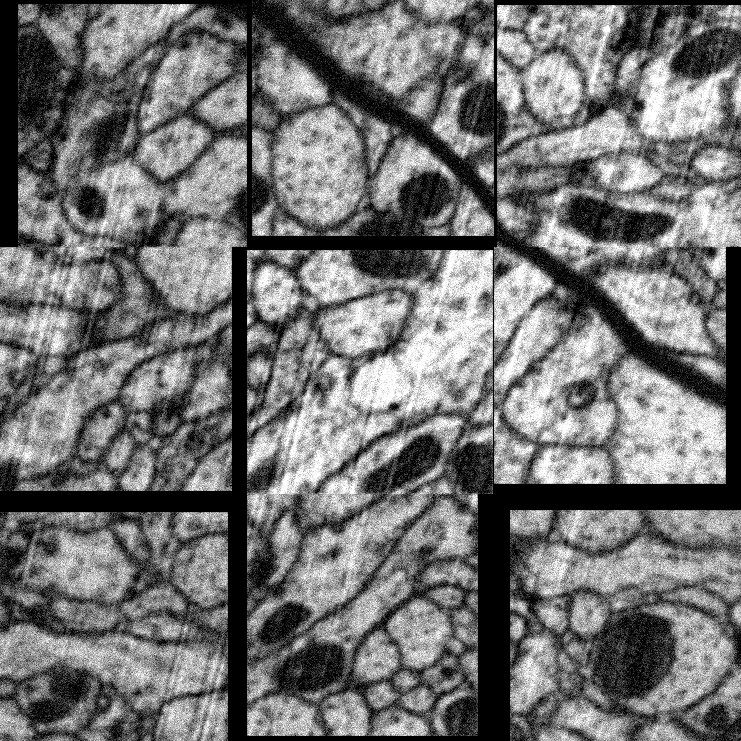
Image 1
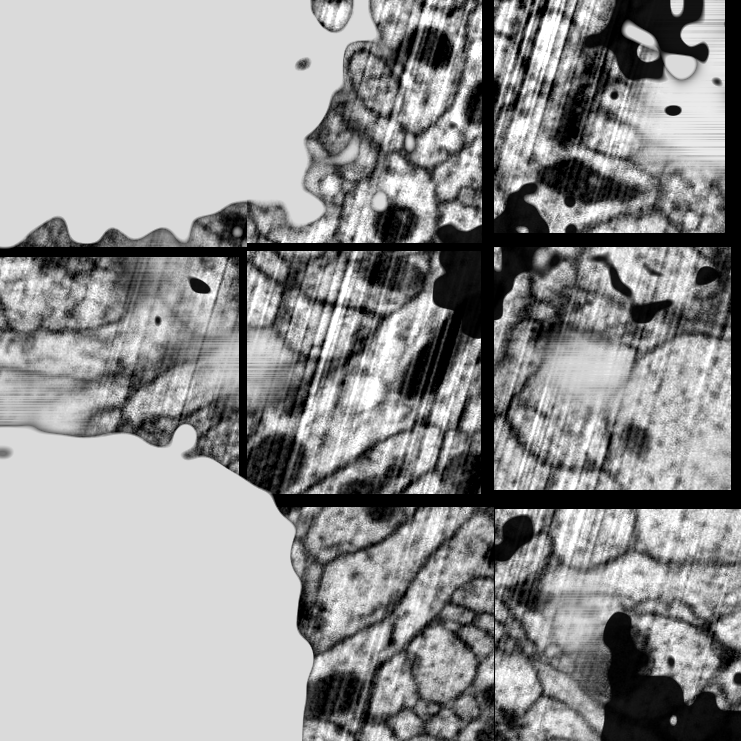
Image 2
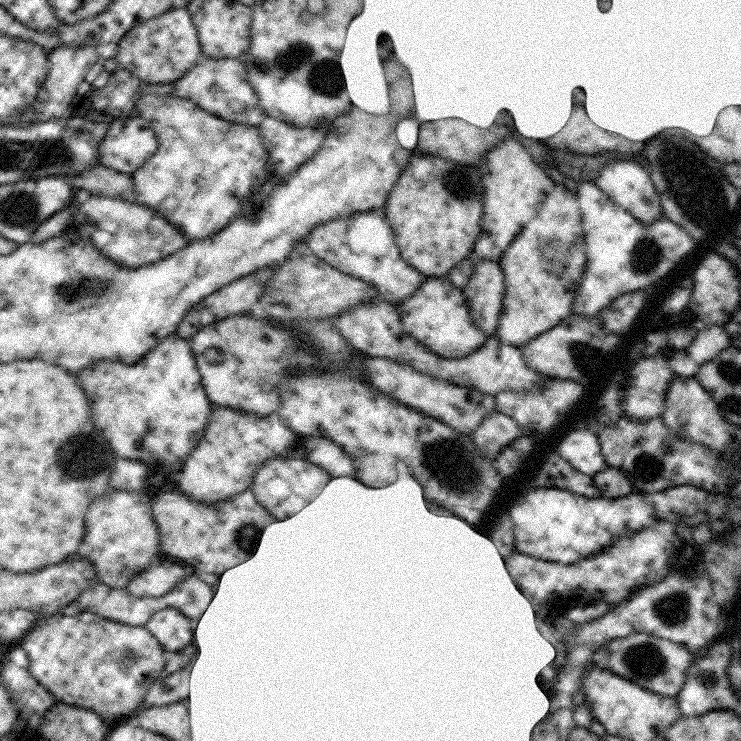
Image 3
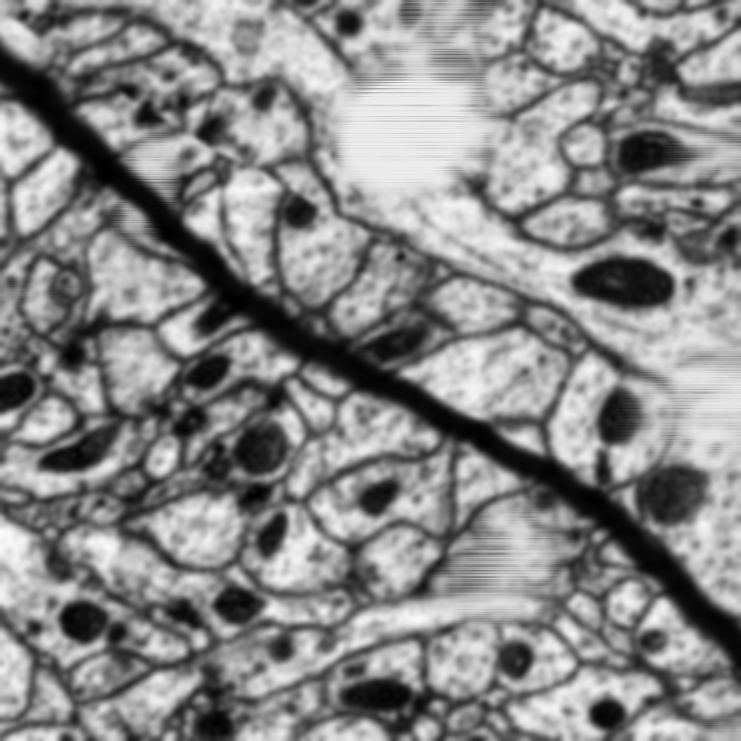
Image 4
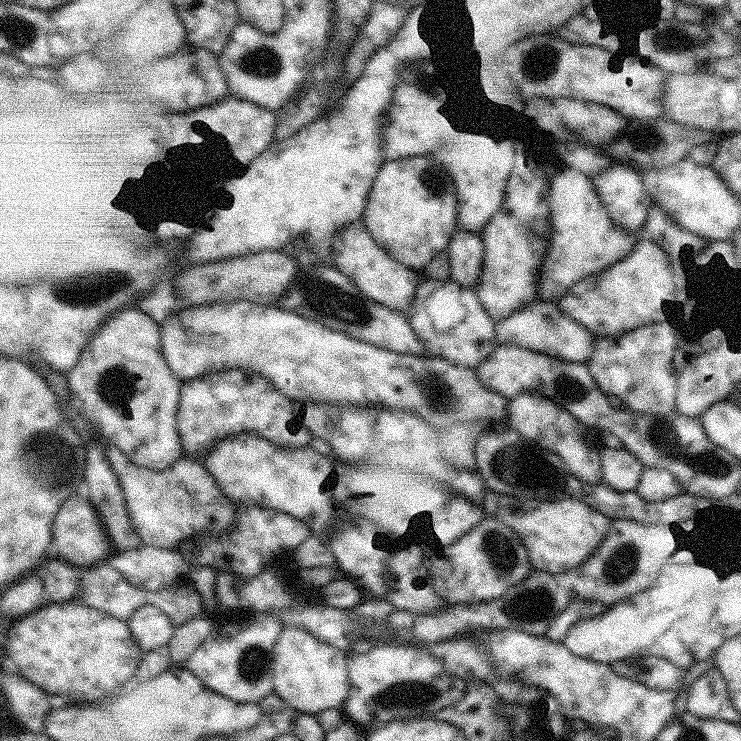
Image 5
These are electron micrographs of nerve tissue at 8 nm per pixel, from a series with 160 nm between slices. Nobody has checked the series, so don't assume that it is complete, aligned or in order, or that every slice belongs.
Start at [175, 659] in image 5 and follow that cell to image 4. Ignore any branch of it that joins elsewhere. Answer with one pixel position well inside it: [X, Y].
[588, 610]

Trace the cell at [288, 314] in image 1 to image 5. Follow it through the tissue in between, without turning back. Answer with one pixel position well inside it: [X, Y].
[464, 253]

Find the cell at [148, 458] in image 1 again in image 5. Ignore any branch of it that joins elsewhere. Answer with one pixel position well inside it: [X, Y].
[620, 472]

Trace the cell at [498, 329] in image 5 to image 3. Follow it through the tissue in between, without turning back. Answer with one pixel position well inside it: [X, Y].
[580, 350]

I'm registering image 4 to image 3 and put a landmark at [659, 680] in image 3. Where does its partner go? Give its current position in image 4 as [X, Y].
[93, 692]

